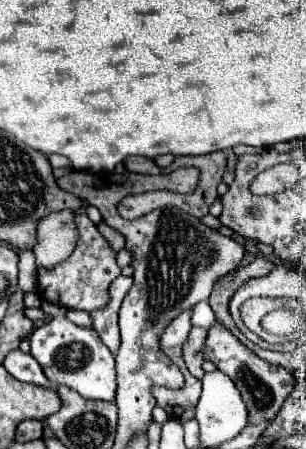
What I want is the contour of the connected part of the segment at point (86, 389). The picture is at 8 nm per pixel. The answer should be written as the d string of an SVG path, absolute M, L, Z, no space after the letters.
M41 299L41 309L45 313L51 313L53 319L43 327L35 329L29 341L31 341L31 355L37 359L49 381L55 385L67 385L85 399L113 401L117 389L115 359L111 351L97 337L97 331L71 323L65 317L65 307L61 307L59 303Z

